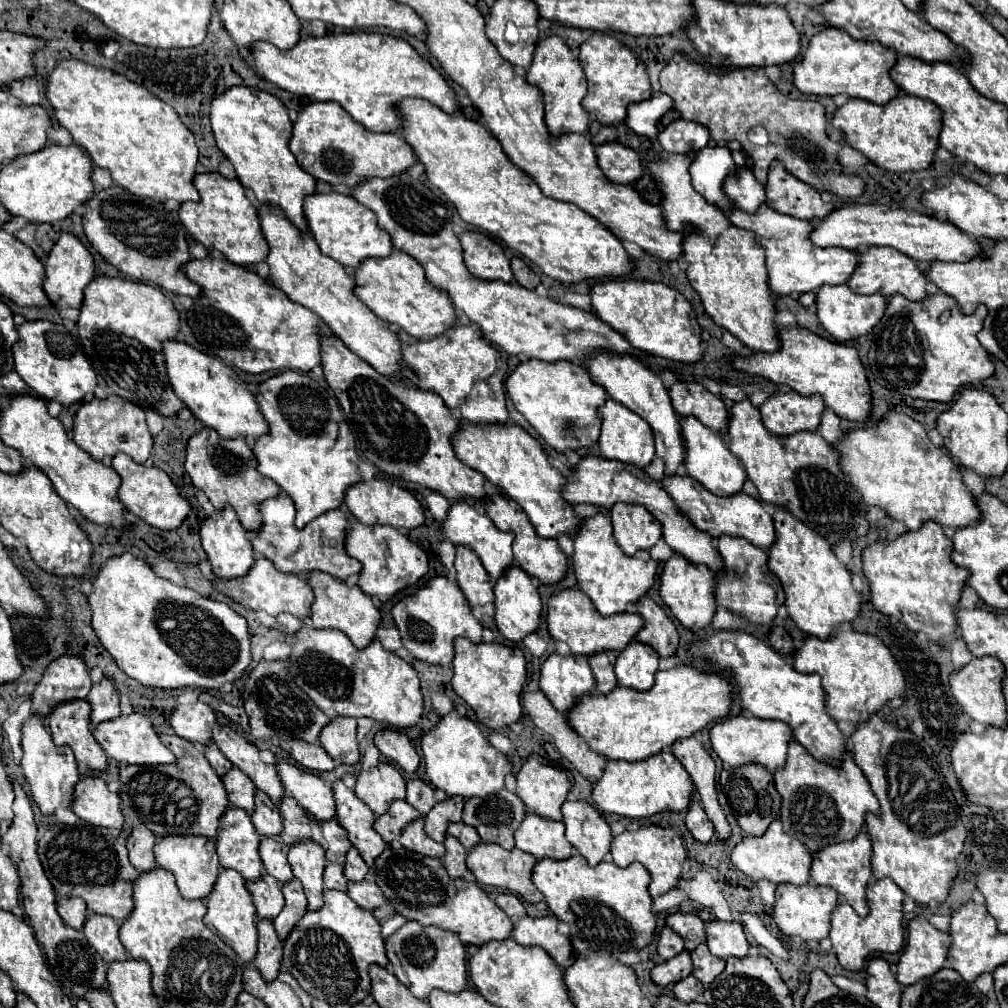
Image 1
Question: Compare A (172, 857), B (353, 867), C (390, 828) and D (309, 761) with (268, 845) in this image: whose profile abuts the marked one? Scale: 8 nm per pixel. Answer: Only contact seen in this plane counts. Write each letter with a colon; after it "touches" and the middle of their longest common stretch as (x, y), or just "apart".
A: apart
B: apart
C: apart
D: apart

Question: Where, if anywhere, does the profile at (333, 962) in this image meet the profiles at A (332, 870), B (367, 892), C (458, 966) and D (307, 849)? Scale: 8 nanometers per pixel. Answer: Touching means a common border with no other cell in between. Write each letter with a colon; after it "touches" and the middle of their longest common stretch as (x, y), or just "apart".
A: touches (336, 889)
B: touches (357, 903)
C: touches (386, 954)
D: touches (322, 905)

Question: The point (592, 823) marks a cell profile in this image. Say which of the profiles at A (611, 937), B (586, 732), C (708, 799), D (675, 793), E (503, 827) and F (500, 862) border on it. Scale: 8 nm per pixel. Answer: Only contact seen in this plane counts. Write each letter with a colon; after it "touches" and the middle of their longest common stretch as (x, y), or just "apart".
A: touches (587, 860)
B: apart
C: apart
D: touches (599, 810)
E: apart
F: apart

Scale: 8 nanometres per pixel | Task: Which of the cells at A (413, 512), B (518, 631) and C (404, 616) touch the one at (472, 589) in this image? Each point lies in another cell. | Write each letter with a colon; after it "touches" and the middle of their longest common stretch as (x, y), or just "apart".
A: apart
B: touches (493, 592)
C: touches (463, 594)

